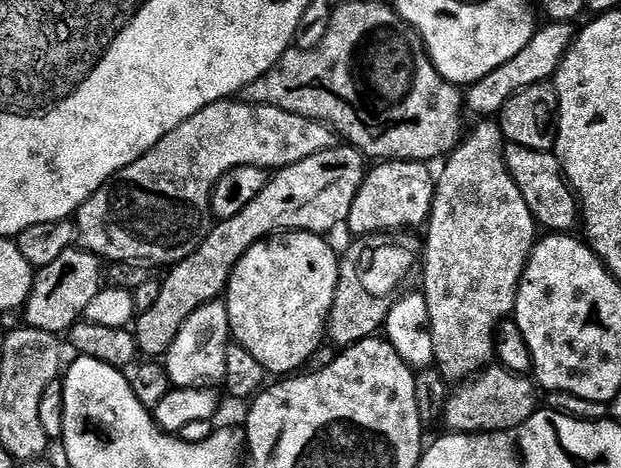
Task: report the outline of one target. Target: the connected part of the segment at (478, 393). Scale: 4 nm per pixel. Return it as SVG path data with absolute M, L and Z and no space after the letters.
M501 365L486 368L479 376L462 384L458 389L460 390L457 392L454 390L448 396L443 414L443 421L448 425L446 428L452 432L482 433L513 429L526 422L531 414L537 410L537 403L535 403L535 391L537 392L537 389L534 382L528 376L513 373Z

